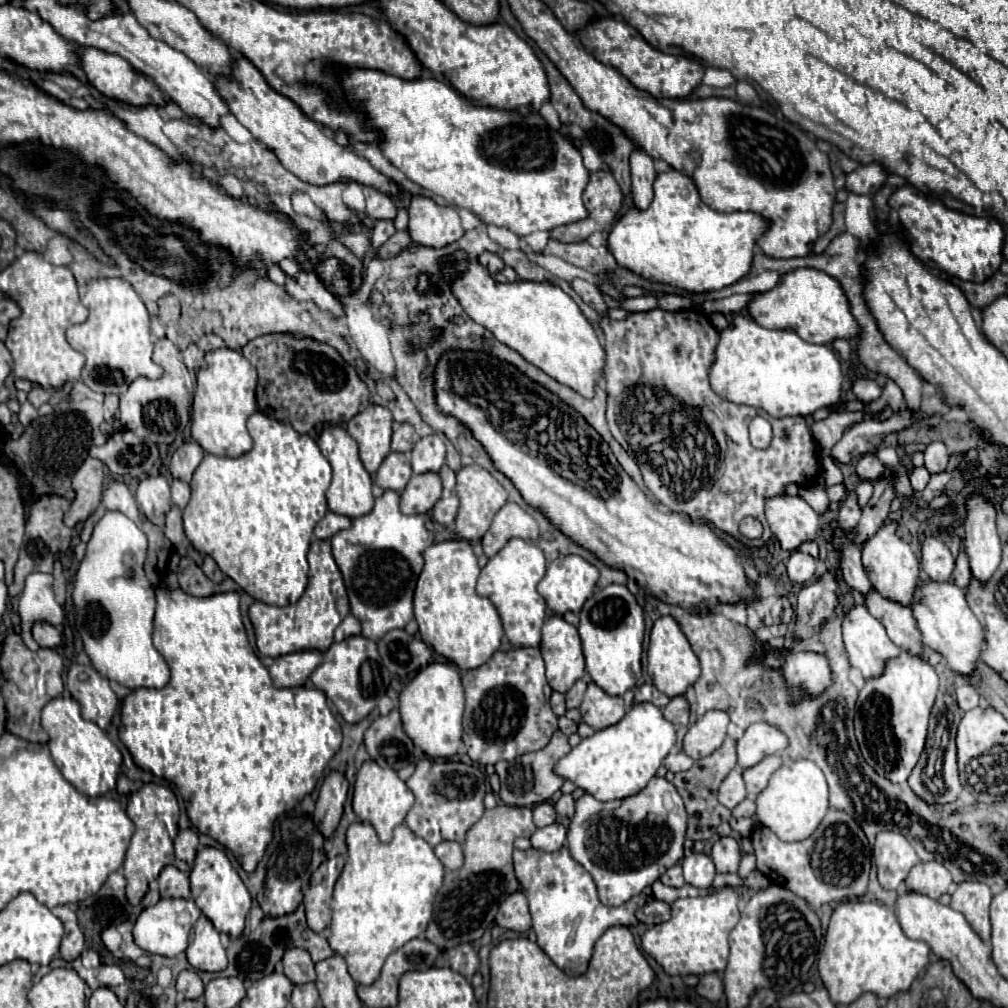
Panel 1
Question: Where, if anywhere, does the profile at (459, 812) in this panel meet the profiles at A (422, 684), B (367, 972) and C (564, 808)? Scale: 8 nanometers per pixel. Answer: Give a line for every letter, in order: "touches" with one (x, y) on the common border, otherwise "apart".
A: touches (434, 757)
B: touches (417, 835)
C: apart

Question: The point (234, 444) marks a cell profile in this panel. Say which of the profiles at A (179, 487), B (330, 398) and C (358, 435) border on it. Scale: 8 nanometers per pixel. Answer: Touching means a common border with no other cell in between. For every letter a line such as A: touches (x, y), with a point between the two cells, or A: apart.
A: apart
B: touches (257, 377)
C: apart

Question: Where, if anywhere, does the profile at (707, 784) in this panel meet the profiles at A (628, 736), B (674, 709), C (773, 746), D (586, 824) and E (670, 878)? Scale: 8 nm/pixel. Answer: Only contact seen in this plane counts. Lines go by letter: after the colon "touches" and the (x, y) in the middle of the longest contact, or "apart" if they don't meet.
A: apart
B: apart
C: touches (735, 752)
D: touches (684, 806)
E: apart

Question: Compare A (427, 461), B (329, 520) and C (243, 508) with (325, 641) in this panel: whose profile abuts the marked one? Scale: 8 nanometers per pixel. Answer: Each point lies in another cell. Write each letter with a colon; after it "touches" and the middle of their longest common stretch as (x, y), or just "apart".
A: apart
B: touches (321, 539)
C: touches (302, 592)

